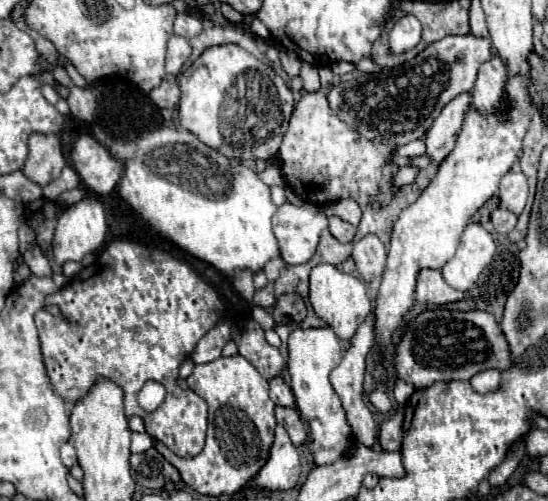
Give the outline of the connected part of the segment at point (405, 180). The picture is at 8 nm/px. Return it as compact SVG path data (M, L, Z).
M415 166L400 167L395 178L393 178L393 184L396 188L401 188L403 184L411 184L417 174L419 174L419 168L415 168Z

